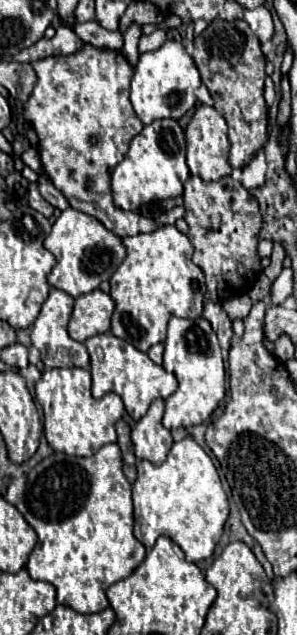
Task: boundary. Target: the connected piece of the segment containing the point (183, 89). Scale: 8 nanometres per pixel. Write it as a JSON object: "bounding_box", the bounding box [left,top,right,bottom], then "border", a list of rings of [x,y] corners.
{"bounding_box":[130,40,202,124],"border":[[[166,40],[158,50],[140,54],[140,60],[134,68],[130,102],[142,124],[150,124],[158,118],[182,118],[196,104],[196,88],[202,84],[200,72],[192,56],[184,50],[178,40]]]}

